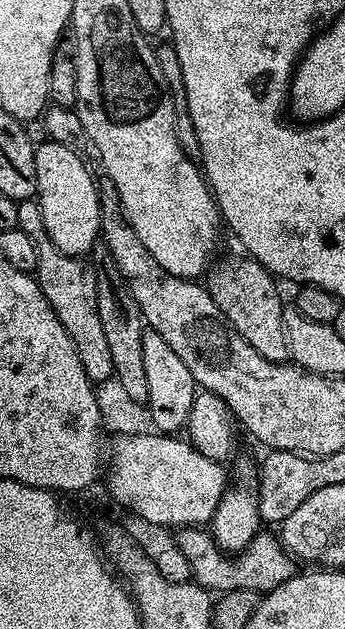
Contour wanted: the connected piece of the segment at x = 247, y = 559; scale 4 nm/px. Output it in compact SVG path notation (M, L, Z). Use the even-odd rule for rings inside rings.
M202 527L182 529L178 533L177 546L185 554L185 558L189 558L194 583L212 593L222 594L248 588L257 590L260 594L266 594L284 584L289 577L296 575L297 572L296 561L291 553L283 547L278 535L271 533L270 536L267 532L270 531L260 531L259 535L253 538L253 542L249 542L246 550L238 553L234 558L224 554L215 545L215 539L211 536L210 531L204 530Z

